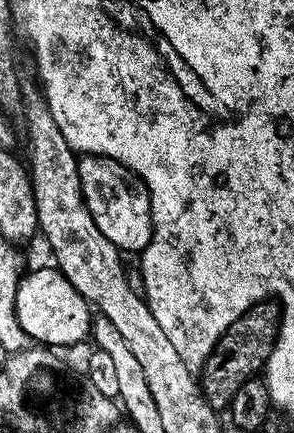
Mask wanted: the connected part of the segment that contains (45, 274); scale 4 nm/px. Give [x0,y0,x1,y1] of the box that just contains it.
[16,266,94,348]

